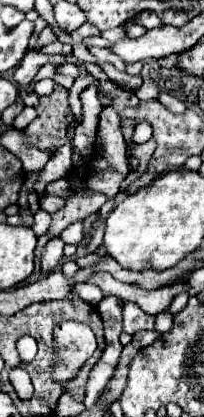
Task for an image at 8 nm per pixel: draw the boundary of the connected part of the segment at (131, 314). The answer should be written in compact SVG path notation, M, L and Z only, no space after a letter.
M125 303L125 307L123 307L123 331L125 331L125 333L135 335L137 331L153 329L153 323L155 323L155 317L143 313L143 311L139 309L139 305L135 305L135 303Z

